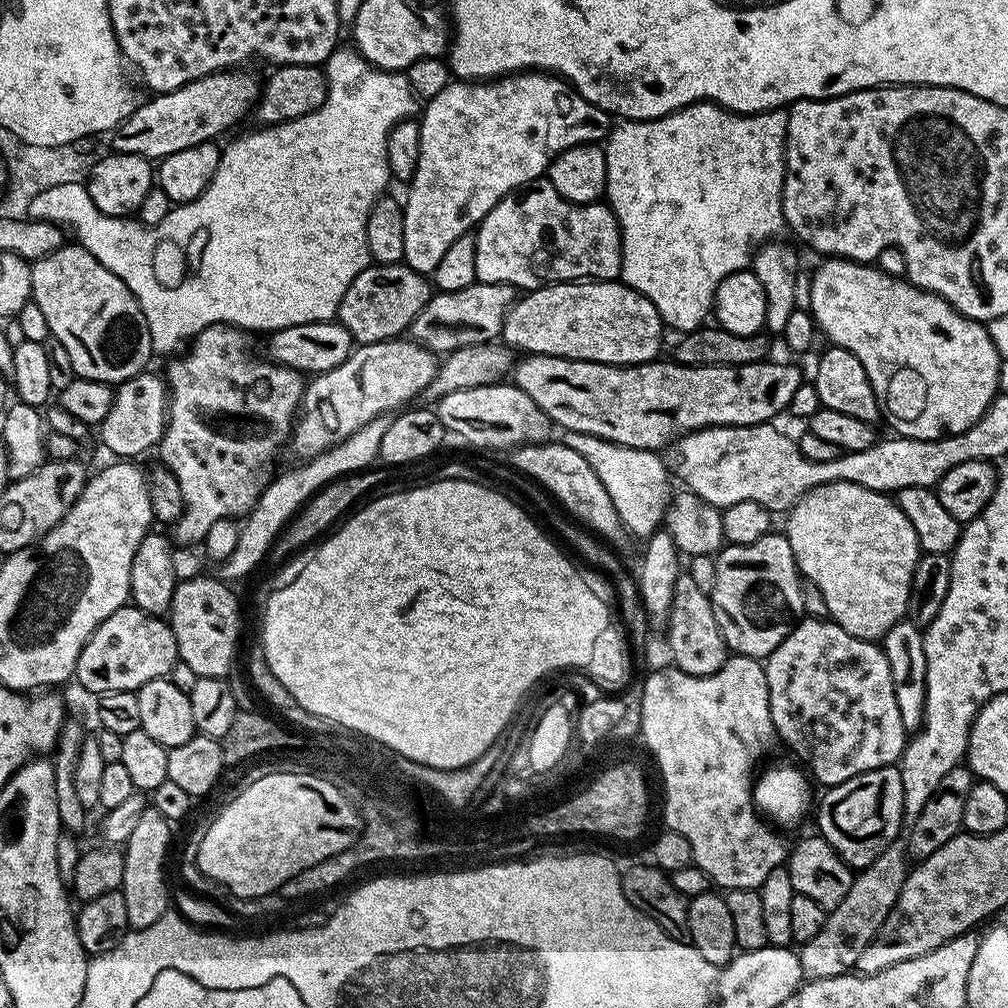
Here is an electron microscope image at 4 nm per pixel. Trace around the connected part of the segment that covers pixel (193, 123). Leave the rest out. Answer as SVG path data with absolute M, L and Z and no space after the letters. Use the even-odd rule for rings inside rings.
M248 70L215 72L198 78L178 90L153 95L152 100L137 103L135 110L111 133L112 152L143 156L149 162L165 160L178 150L215 141L216 136L232 128L253 111L260 98L261 81Z

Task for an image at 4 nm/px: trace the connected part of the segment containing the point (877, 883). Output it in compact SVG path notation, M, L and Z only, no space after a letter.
M897 838L870 866L866 866L853 879L850 894L838 902L838 906L828 912L822 930L810 942L799 945L802 970L808 980L821 980L843 976L845 972L853 971L866 946L876 937L876 931L886 922L895 903L898 902L899 892L903 888L910 871L910 853L903 839Z

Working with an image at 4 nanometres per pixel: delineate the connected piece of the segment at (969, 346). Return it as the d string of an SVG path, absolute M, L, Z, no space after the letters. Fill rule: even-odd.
M828 258L820 263L824 264L818 265L816 272L811 273L810 311L812 319L816 321L817 329L823 335L825 332L832 339L829 341L835 347L850 350L850 354L854 354L854 358L858 358L858 362L862 362L862 370L866 370L866 378L870 378L870 386L874 390L876 401L881 406L883 419L885 421L888 419L889 426L894 430L893 433L919 440L933 440L950 434L958 434L962 430L974 426L974 422L978 422L978 418L982 418L982 414L992 405L992 401L998 395L998 366L1002 359L1002 353L996 349L991 334L984 329L987 327L981 321L966 318L961 312L954 310L954 306L950 306L950 302L946 302L938 294L914 286L907 278L886 274L881 268L872 264L855 264L852 260L835 258Z

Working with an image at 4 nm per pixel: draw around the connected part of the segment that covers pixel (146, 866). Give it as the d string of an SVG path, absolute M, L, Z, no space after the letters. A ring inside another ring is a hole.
M145 807L134 834L123 845L124 883L122 891L126 898L126 918L129 929L154 926L158 918L170 910L168 884L164 881L164 859L168 856L168 843L172 840L173 825L154 807Z

